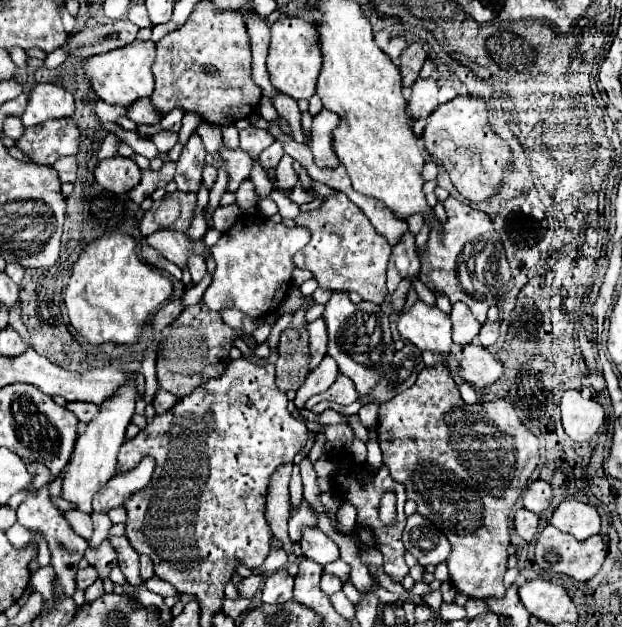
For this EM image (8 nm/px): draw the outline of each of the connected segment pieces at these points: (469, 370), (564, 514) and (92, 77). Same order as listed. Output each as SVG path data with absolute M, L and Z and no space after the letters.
M467 344L463 346L463 356L459 360L459 376L473 386L489 386L497 382L503 374L503 364L497 362L487 348Z
M563 500L555 508L549 524L553 524L557 530L565 534L577 536L577 540L585 540L593 534L599 534L601 530L601 518L597 510L577 500Z
M135 40L129 46L123 46L123 48L117 48L117 50L87 58L83 62L83 70L85 70L85 76L91 82L93 90L97 92L97 96L103 102L129 106L135 100L153 94L153 74L151 74L153 52L155 52L155 44L153 42Z

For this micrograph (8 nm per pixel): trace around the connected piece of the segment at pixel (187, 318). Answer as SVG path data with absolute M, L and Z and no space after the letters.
M199 304L187 306L161 334L163 338L157 348L157 380L161 388L177 398L189 396L193 388L201 386L209 378L217 378L227 368L231 362L231 340L237 336L235 330L221 320L219 312L207 310Z

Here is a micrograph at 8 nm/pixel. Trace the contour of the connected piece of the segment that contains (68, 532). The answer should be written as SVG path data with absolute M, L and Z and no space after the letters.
M49 482L33 496L27 496L23 500L23 504L19 506L17 510L17 518L19 518L19 524L31 528L31 530L39 530L45 538L47 538L47 544L49 544L49 550L51 550L51 562L53 562L53 568L57 572L57 582L55 582L55 590L57 592L65 592L67 596L73 596L75 592L75 572L77 572L77 564L79 560L83 558L83 552L87 548L87 540L83 540L81 536L77 536L73 532L73 528L69 526L67 518L65 518L65 512L59 510L53 502L51 502L51 494L49 494Z

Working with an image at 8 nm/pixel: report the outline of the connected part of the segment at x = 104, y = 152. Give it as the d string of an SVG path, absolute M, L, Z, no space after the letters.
M108 133L97 151L97 158L102 160L115 156L117 154L117 146L119 146L119 140L117 140L115 133Z

